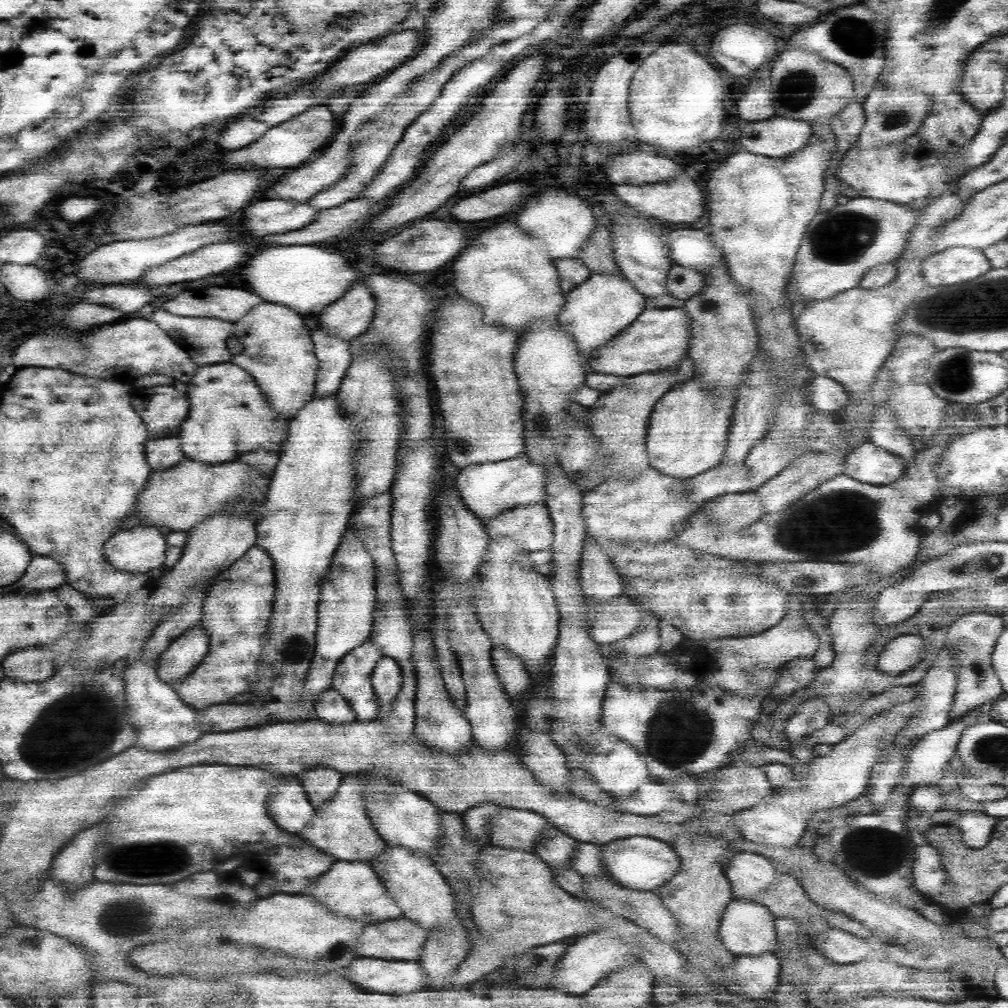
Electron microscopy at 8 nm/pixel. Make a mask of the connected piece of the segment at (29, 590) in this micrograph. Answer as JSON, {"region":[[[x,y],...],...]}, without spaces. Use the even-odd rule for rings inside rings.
{"region":[[[34,556],[26,574],[14,584],[12,594],[36,594],[56,590],[68,582],[68,576],[52,556]]]}

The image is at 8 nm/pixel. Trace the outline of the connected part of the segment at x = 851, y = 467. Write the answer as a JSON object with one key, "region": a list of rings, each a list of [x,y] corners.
{"region":[[[870,440],[850,450],[842,466],[844,476],[852,476],[854,480],[862,480],[874,486],[892,484],[898,478],[902,478],[906,470],[908,470],[908,464],[900,456],[884,448],[878,448]]]}

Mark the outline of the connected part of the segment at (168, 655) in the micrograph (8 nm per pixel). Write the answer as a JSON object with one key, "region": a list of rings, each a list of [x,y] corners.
{"region":[[[194,626],[194,628],[186,630],[160,656],[160,660],[156,664],[156,674],[162,682],[166,682],[168,686],[174,688],[176,682],[184,680],[188,674],[192,674],[200,666],[204,654],[208,652],[208,646],[210,646],[208,636],[202,630],[204,630],[202,626]]]}

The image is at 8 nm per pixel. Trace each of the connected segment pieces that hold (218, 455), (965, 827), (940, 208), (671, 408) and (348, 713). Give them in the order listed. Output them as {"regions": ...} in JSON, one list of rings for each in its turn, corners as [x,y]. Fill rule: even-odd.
{"regions":[[[[212,364],[212,366],[200,366],[198,372],[192,376],[192,380],[186,384],[186,396],[192,406],[192,412],[188,412],[188,420],[180,426],[180,442],[182,452],[196,460],[196,462],[224,462],[230,464],[242,454],[248,452],[284,452],[284,444],[288,440],[288,424],[292,420],[280,418],[276,410],[272,410],[272,404],[262,396],[260,384],[254,382],[254,378],[234,364]],[[264,446],[276,446],[280,450],[264,448]]],[[[962,812],[956,818],[956,826],[962,830],[966,846],[984,848],[990,842],[994,828],[998,826],[998,820],[1000,816],[986,816],[980,812],[966,812],[966,814]]],[[[958,192],[942,194],[938,200],[932,200],[918,220],[918,226],[912,230],[908,238],[908,246],[896,262],[898,278],[878,290],[848,290],[836,294],[832,300],[812,300],[806,302],[806,308],[796,318],[796,328],[802,338],[802,354],[812,374],[822,378],[838,380],[848,396],[850,406],[844,408],[844,428],[846,430],[870,430],[870,424],[876,420],[876,404],[870,396],[872,386],[876,382],[878,370],[884,366],[886,358],[894,352],[896,342],[900,340],[900,332],[896,332],[896,324],[902,318],[904,308],[916,298],[918,292],[928,288],[922,278],[920,264],[932,256],[932,238],[934,234],[952,222],[956,216],[964,212],[968,200],[964,200]]],[[[690,380],[670,390],[654,408],[646,432],[646,450],[650,468],[664,476],[690,480],[720,464],[728,446],[732,414],[736,412],[734,396],[716,394],[708,382]]],[[[330,688],[330,690],[322,690],[318,694],[318,698],[314,700],[314,716],[320,722],[326,724],[352,724],[356,722],[356,714],[352,710],[352,706],[348,704],[348,700],[344,700],[344,696],[340,696],[338,690]]]]}

